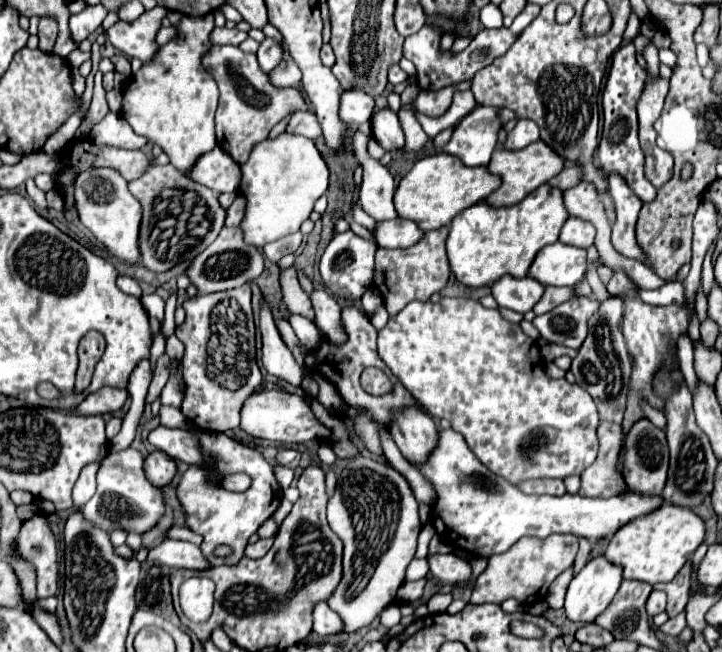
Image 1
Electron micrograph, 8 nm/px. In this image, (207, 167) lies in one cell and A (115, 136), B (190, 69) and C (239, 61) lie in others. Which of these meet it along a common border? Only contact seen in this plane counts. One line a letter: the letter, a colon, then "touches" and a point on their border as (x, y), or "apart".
A: apart
B: touches (199, 158)
C: touches (228, 154)

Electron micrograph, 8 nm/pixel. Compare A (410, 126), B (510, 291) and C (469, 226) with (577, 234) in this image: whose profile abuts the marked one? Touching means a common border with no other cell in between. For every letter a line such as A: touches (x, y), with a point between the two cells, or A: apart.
A: apart
B: apart
C: touches (562, 227)

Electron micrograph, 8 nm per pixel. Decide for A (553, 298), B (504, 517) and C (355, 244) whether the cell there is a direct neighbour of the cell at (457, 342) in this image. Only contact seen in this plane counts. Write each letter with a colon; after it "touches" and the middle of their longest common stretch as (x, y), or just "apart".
A: apart
B: touches (481, 461)
C: touches (365, 292)

